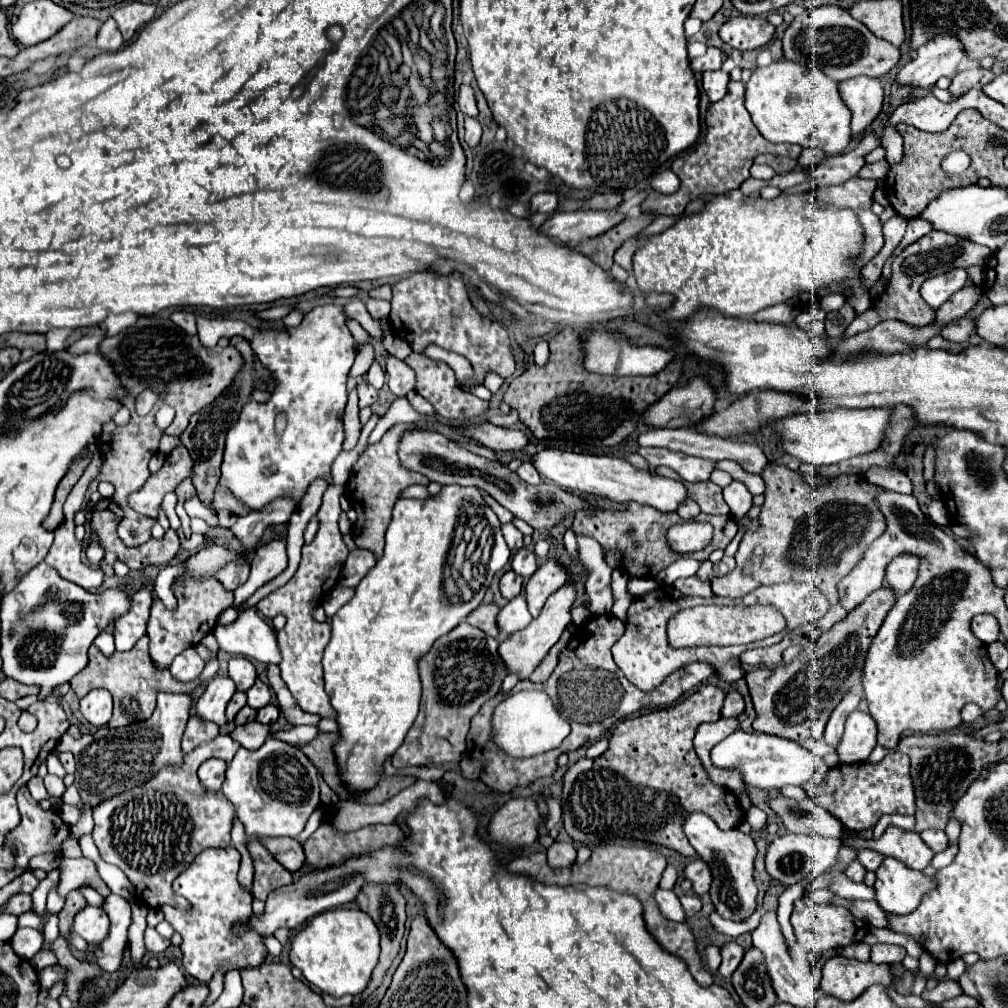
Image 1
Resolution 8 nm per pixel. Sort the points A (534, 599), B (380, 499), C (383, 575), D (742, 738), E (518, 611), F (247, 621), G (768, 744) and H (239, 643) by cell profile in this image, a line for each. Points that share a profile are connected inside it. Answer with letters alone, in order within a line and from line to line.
A
B
C
D G
E
F H

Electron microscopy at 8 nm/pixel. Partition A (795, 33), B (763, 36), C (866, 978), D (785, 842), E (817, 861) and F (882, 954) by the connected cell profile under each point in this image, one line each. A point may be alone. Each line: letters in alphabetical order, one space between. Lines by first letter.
A
B
C
D E
F

